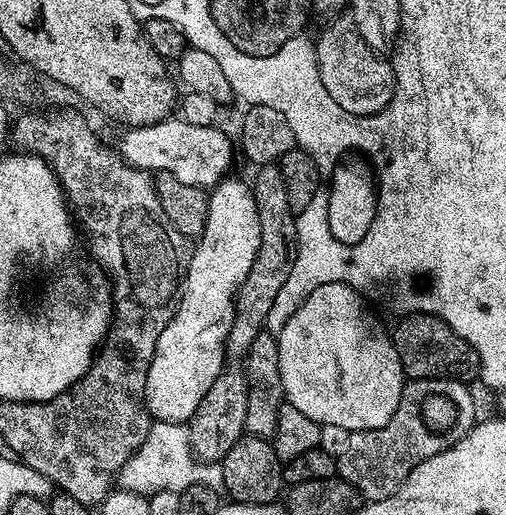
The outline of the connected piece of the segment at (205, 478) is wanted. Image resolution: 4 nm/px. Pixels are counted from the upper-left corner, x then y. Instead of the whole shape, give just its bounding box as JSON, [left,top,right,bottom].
[115,422,224,495]

